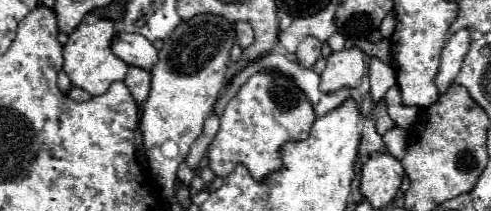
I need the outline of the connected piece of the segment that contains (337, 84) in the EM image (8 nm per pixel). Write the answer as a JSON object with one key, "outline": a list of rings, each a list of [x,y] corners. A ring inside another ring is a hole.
{"outline":[[[349,47],[327,57],[327,67],[321,73],[321,91],[337,91],[343,87],[359,87],[365,75],[365,53],[359,47]]]}

